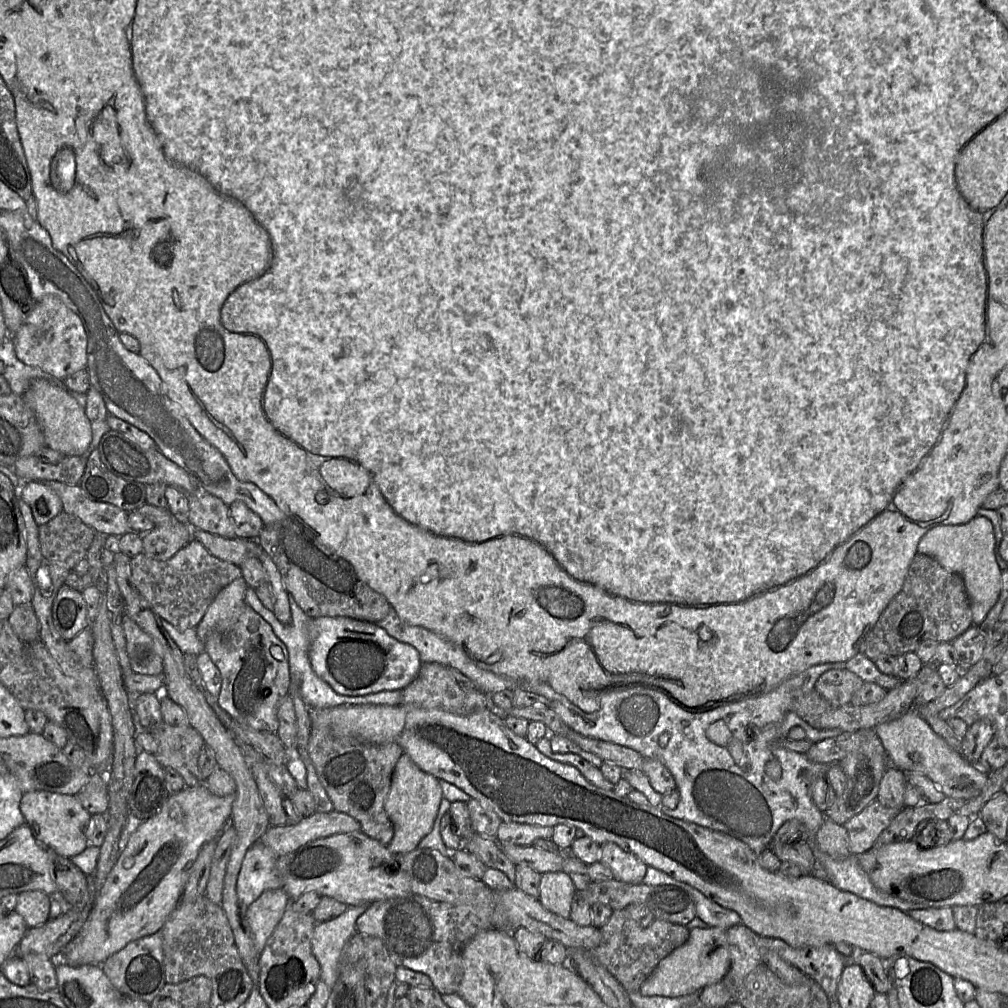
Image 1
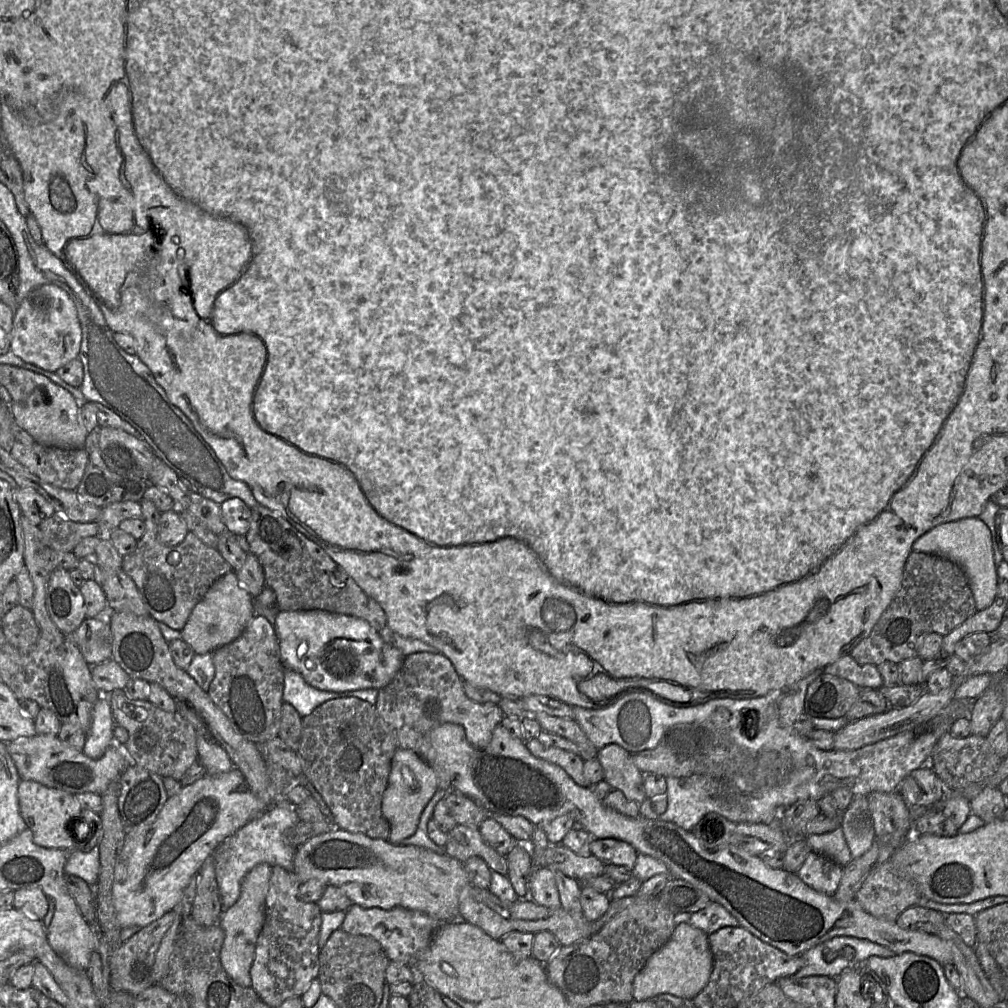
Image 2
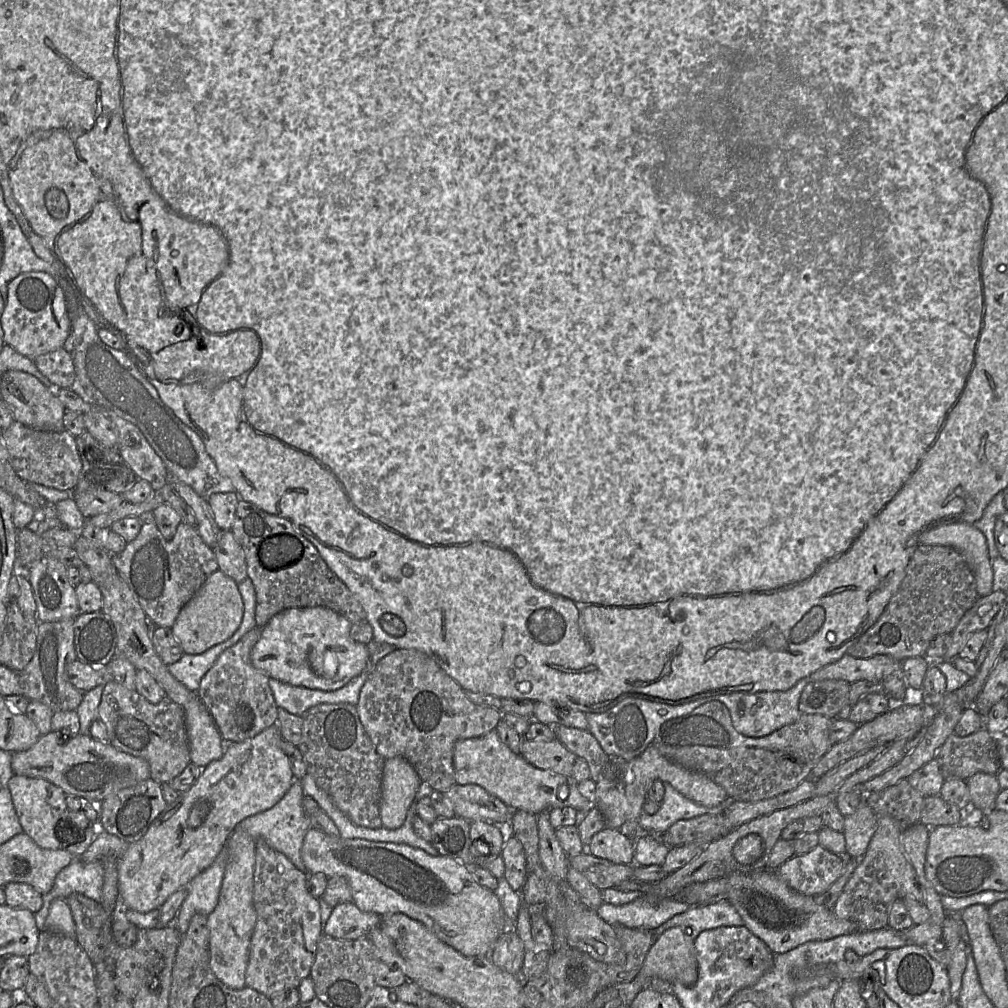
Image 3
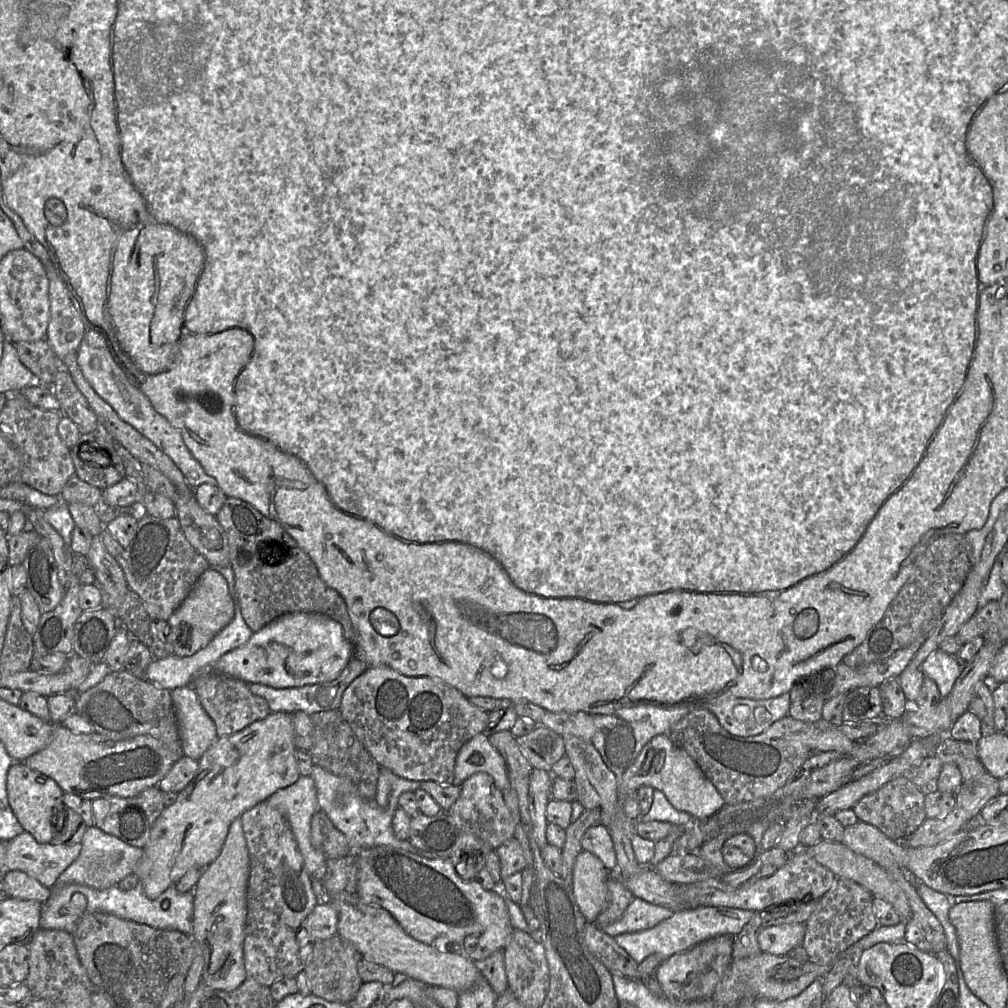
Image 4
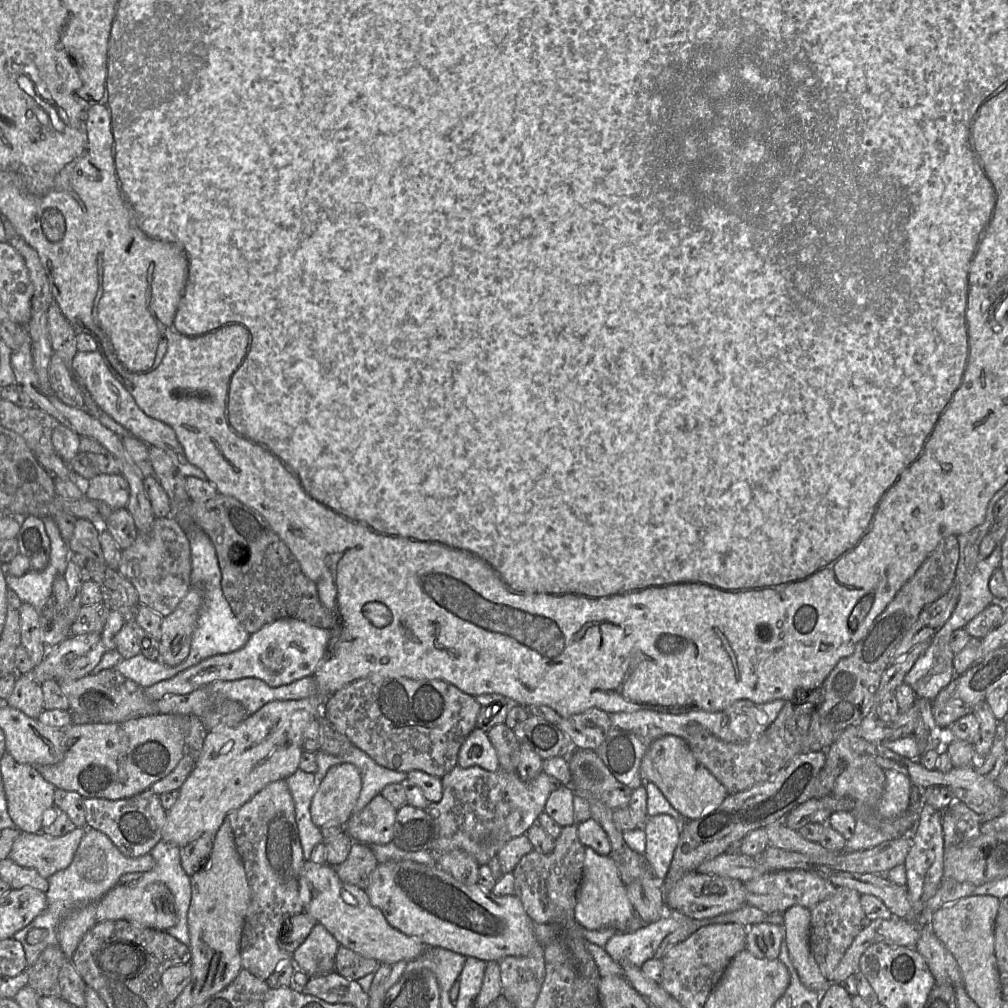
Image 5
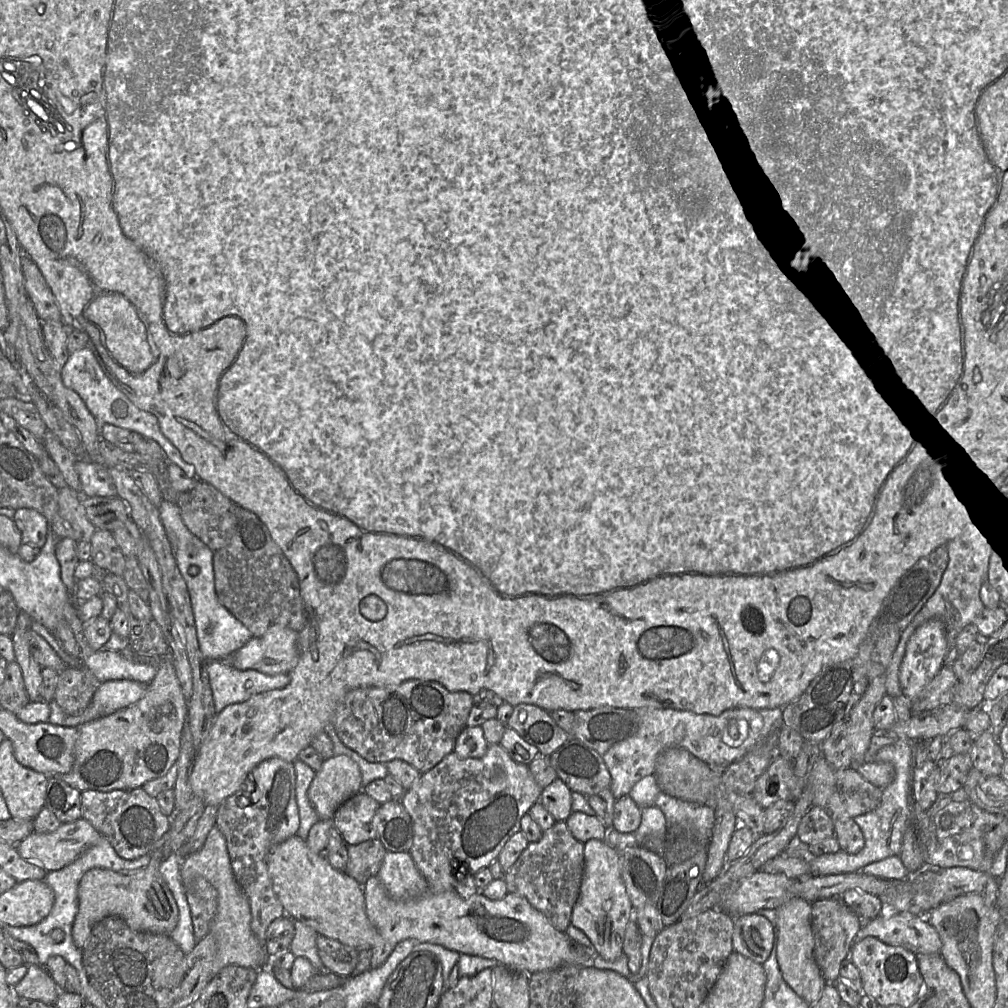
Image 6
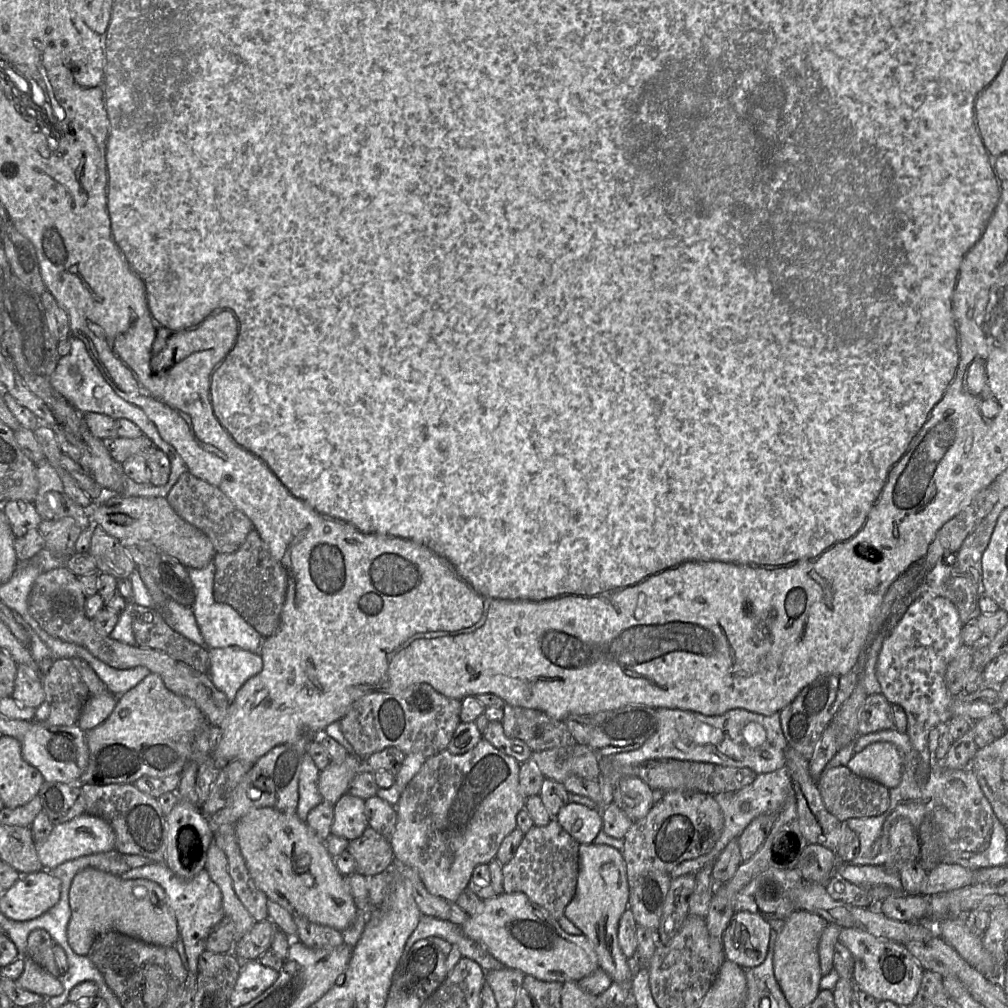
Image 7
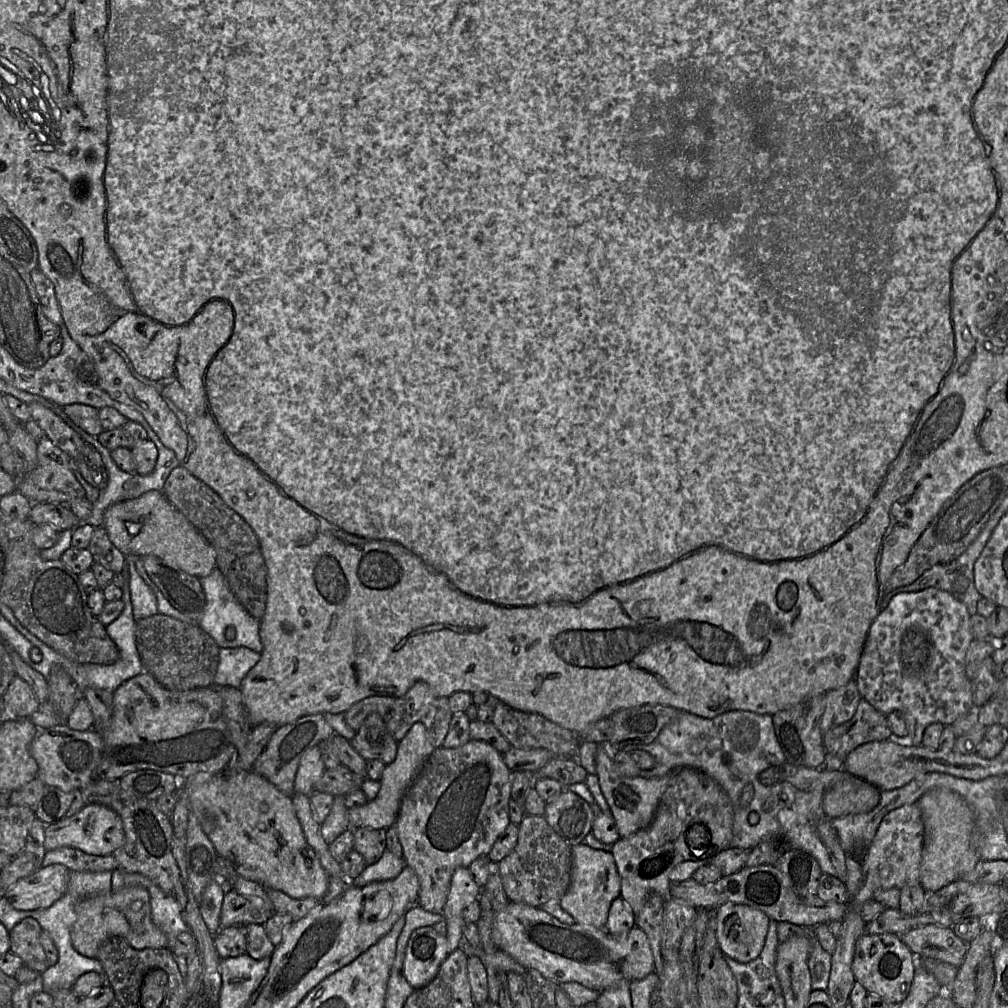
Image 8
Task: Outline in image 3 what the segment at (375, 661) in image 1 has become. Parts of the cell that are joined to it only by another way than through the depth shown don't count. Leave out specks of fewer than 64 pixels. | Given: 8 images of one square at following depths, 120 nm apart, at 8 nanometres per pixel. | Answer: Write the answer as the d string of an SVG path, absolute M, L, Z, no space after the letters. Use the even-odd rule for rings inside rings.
M328 607L288 608L262 627L261 637L251 651L251 662L283 683L322 691L340 689L369 670L367 645L350 637L351 626L350 620Z

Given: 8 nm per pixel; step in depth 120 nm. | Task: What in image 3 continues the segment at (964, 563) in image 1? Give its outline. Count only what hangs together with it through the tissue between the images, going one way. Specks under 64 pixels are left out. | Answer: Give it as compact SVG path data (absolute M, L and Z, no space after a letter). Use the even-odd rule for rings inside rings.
M940 522L919 536L919 545L944 545L955 548L974 574L979 597L993 592L993 569L983 533L966 522Z

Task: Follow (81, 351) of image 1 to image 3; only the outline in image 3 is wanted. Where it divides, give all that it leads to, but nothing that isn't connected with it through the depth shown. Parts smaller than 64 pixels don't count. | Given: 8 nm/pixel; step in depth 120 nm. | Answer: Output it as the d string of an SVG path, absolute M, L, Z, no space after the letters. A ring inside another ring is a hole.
M34 271L22 273L11 280L1 325L4 343L29 359L64 348L71 333L71 320L64 291L56 279L46 272Z

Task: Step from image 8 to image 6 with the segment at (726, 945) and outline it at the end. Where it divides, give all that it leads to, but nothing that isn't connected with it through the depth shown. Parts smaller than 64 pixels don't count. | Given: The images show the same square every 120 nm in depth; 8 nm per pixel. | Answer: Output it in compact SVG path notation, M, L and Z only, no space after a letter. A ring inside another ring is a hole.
M753 913L734 918L732 943L734 952L763 964L771 954L773 926L765 917Z

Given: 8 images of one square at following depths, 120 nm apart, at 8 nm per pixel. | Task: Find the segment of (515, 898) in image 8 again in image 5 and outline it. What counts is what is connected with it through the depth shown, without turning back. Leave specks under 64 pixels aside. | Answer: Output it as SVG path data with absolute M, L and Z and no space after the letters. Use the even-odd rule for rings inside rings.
M578 824L564 826L554 840L554 849L544 855L534 849L523 856L512 871L514 895L517 896L527 915L536 924L553 924L575 919L577 893L582 881L585 846L577 833Z

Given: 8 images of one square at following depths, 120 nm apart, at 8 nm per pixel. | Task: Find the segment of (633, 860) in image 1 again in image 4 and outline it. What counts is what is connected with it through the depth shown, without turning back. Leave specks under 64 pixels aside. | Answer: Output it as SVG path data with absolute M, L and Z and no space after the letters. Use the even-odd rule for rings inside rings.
M603 825L589 827L582 838L582 851L597 856L608 871L617 870L617 859L609 828Z

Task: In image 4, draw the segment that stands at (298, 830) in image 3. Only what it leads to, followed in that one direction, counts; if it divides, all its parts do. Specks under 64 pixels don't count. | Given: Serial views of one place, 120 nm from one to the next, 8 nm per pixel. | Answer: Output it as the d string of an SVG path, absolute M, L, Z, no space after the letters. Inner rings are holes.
M299 776L292 785L272 794L267 803L287 820L309 874L316 871L327 858L323 850L311 843L312 816L319 810L317 790L311 776Z

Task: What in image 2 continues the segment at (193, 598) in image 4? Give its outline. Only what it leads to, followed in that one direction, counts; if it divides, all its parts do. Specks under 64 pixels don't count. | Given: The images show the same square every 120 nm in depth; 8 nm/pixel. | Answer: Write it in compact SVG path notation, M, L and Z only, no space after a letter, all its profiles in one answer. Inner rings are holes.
M232 571L217 579L196 604L181 630L181 639L190 645L197 655L213 653L239 638L253 616L253 597Z

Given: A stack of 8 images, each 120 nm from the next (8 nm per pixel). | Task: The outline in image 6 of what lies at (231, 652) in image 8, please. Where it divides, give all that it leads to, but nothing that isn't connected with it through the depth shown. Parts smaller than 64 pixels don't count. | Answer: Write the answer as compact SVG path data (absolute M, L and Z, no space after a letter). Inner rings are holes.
M227 659L209 661L207 668L216 714L220 713L226 706L245 702L256 694L283 689L291 679L288 674L266 675L252 669L238 670Z

